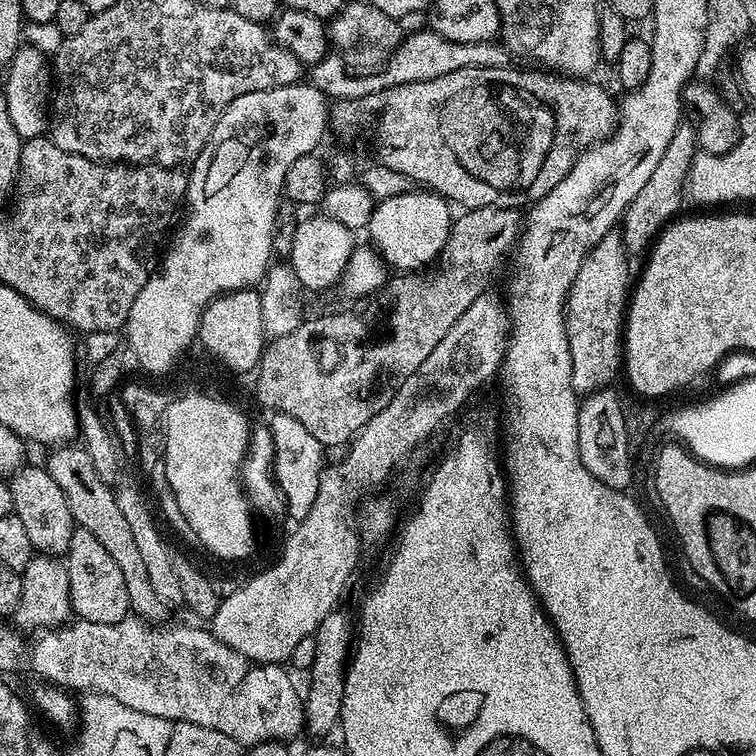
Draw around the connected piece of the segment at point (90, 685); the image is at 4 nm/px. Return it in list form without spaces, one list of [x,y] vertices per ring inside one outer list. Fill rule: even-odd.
[[[76,618],[57,627],[37,631],[28,648],[28,664],[41,676],[41,681],[55,687],[65,690],[80,688],[113,696],[122,702],[122,706],[130,706],[132,710],[142,710],[170,722],[185,720],[194,722],[194,726],[218,730],[218,734],[234,738],[234,742],[241,746],[265,744],[271,740],[292,742],[299,732],[305,731],[304,702],[301,693],[296,693],[284,664],[250,663],[242,654],[230,650],[230,646],[216,639],[207,627],[171,624],[150,626],[149,621],[139,618],[103,624]]]

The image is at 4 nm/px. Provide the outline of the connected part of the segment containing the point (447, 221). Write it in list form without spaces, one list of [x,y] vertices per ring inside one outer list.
[[[411,190],[400,193],[396,197],[388,200],[380,200],[372,209],[372,217],[368,223],[367,235],[372,235],[371,243],[377,252],[384,258],[385,265],[400,270],[420,270],[423,264],[428,264],[439,257],[440,251],[444,248],[444,243],[448,240],[448,231],[452,229],[454,212],[450,207],[449,201],[445,200],[439,193],[431,190]]]

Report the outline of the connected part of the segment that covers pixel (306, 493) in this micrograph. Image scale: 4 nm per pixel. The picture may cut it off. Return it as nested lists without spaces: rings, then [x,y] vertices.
[[[277,412],[271,419],[276,485],[285,495],[287,515],[291,518],[293,516],[293,521],[298,522],[306,518],[306,514],[310,514],[310,506],[314,506],[314,498],[318,498],[318,482],[326,467],[326,450],[318,442],[318,438],[314,438],[314,434],[310,434],[310,430],[306,430],[306,426],[298,422],[298,418]]]

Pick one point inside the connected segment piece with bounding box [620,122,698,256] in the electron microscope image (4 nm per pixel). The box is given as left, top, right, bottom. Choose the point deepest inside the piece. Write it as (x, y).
(657, 202)

